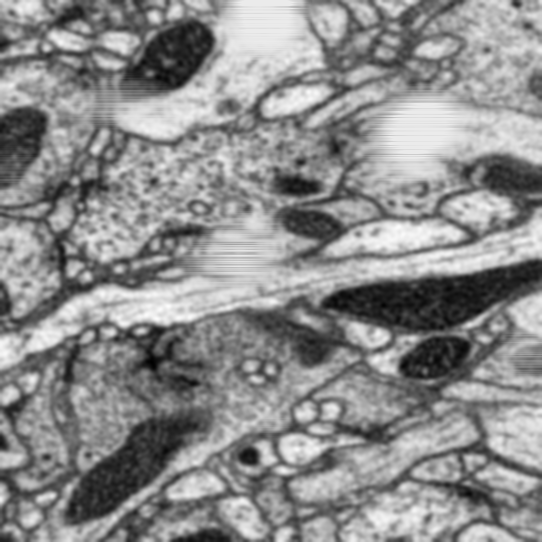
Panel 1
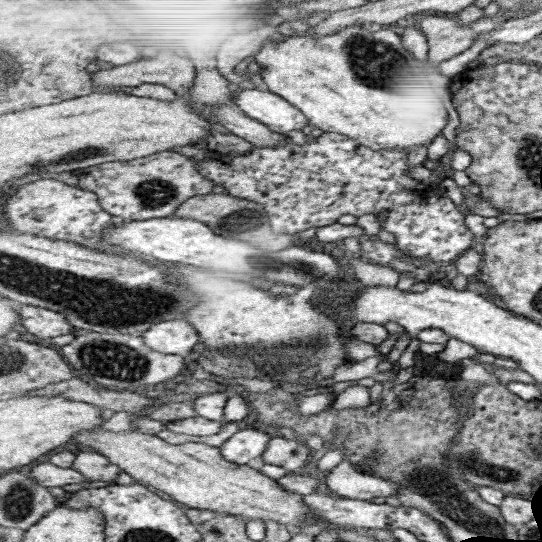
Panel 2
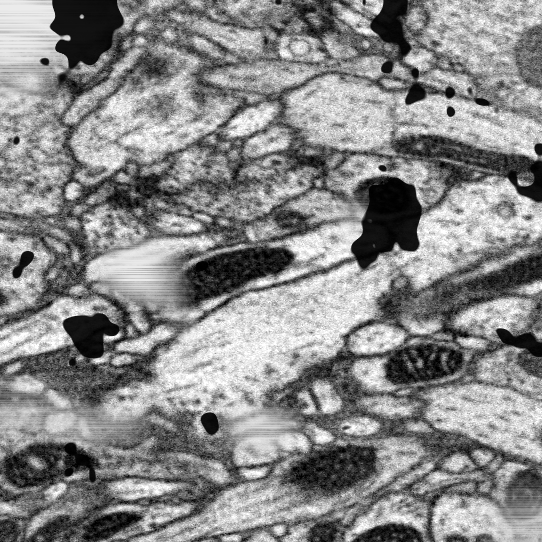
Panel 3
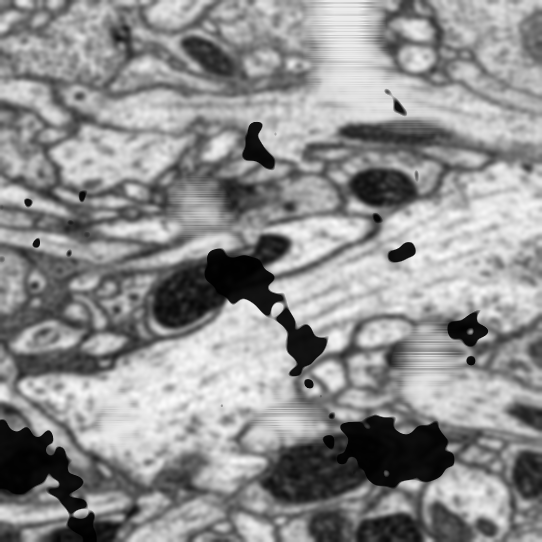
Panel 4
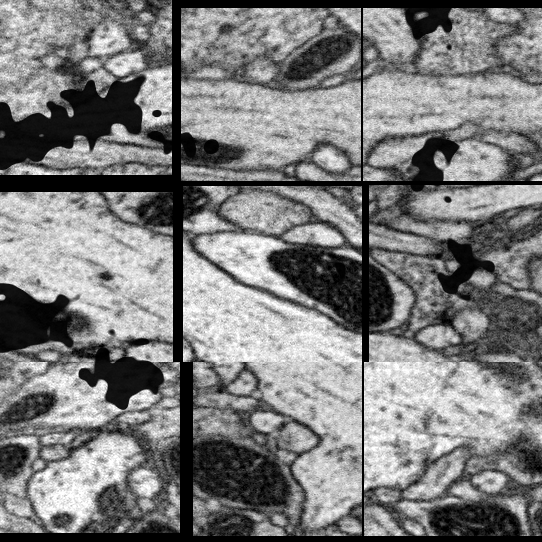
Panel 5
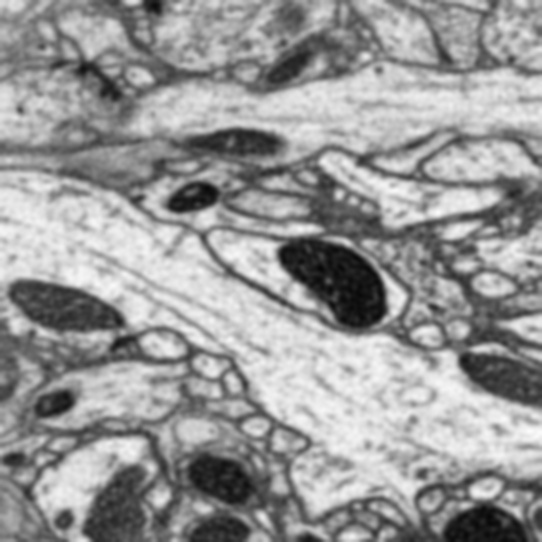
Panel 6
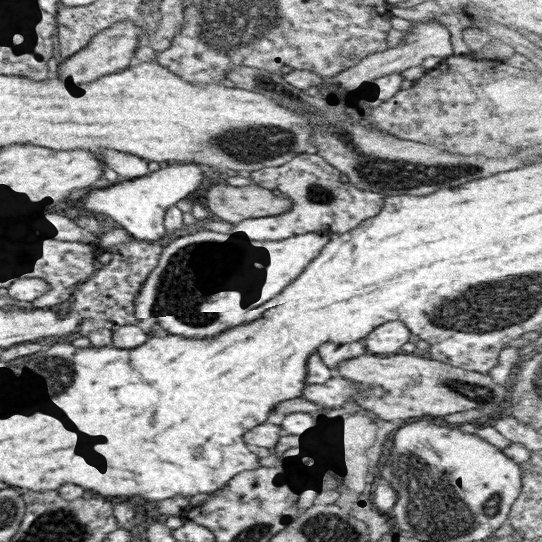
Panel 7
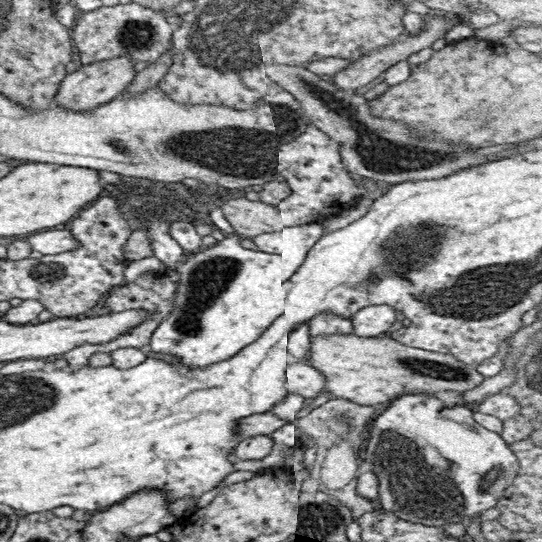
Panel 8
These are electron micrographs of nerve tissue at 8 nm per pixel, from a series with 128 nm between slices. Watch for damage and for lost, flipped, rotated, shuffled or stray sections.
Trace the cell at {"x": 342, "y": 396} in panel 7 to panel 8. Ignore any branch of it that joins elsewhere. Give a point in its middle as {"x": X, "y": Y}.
{"x": 302, "y": 379}

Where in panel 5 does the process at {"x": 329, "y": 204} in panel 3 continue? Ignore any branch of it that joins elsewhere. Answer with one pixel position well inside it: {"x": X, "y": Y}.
{"x": 262, "y": 212}

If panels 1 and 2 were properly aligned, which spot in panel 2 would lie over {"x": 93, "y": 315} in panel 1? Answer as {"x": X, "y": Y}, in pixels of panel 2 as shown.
{"x": 448, "y": 315}

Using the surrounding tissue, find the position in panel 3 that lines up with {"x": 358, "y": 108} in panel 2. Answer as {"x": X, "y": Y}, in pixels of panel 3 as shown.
{"x": 183, "y": 108}

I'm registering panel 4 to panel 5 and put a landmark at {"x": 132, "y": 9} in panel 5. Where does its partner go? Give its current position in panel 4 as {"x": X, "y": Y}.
{"x": 404, "y": 6}

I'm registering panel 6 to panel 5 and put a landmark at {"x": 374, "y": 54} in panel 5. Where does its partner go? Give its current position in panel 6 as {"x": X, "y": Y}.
{"x": 373, "y": 46}

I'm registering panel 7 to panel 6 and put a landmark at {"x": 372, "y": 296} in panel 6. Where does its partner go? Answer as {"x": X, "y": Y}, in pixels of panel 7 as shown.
{"x": 159, "y": 297}

